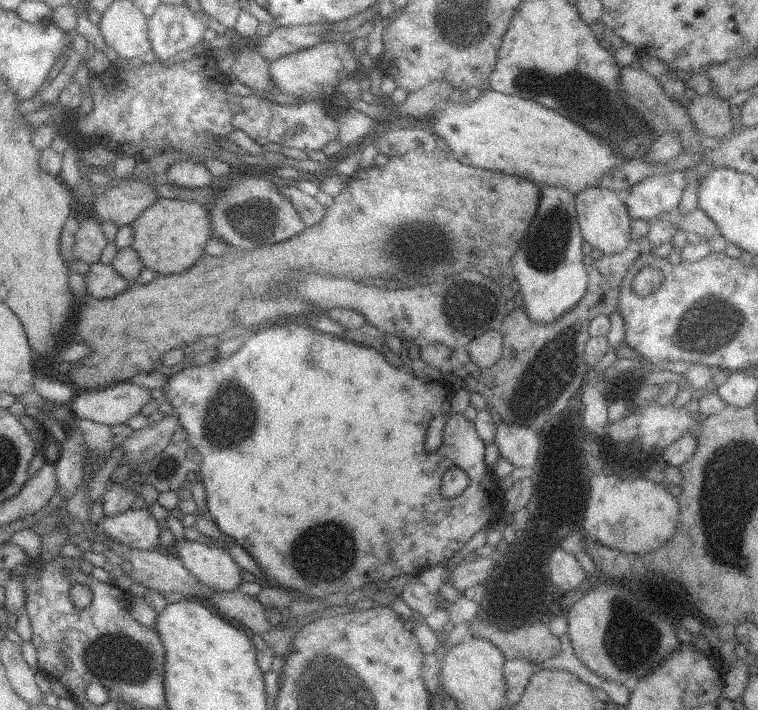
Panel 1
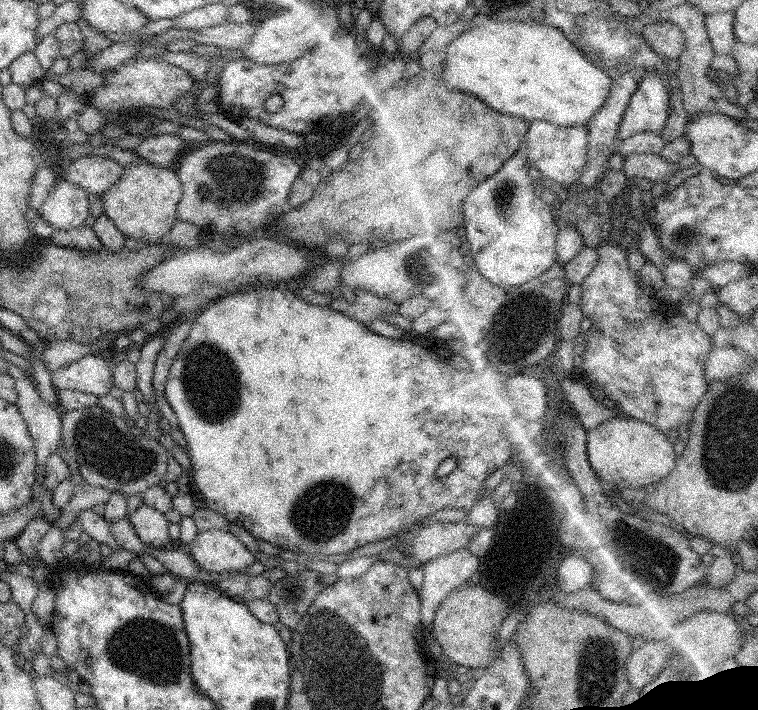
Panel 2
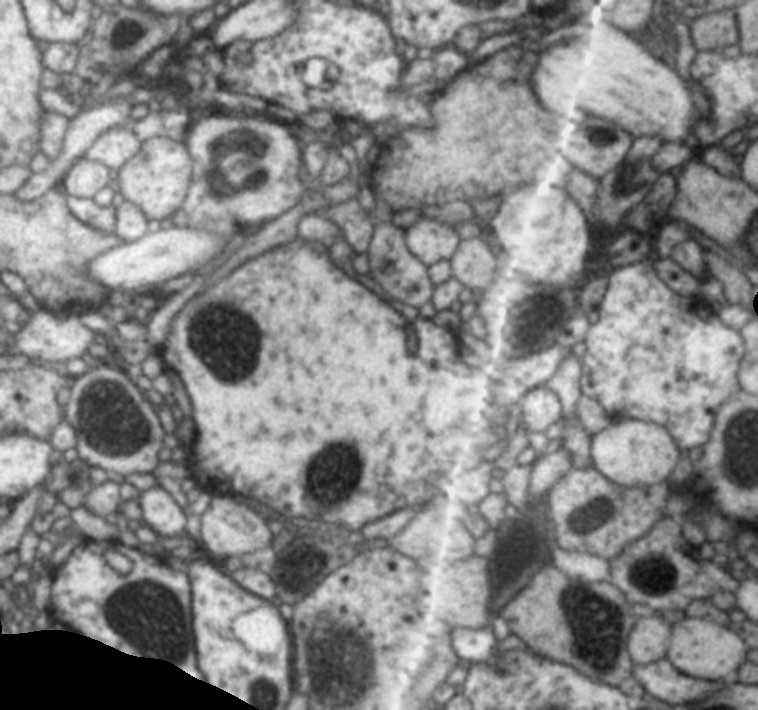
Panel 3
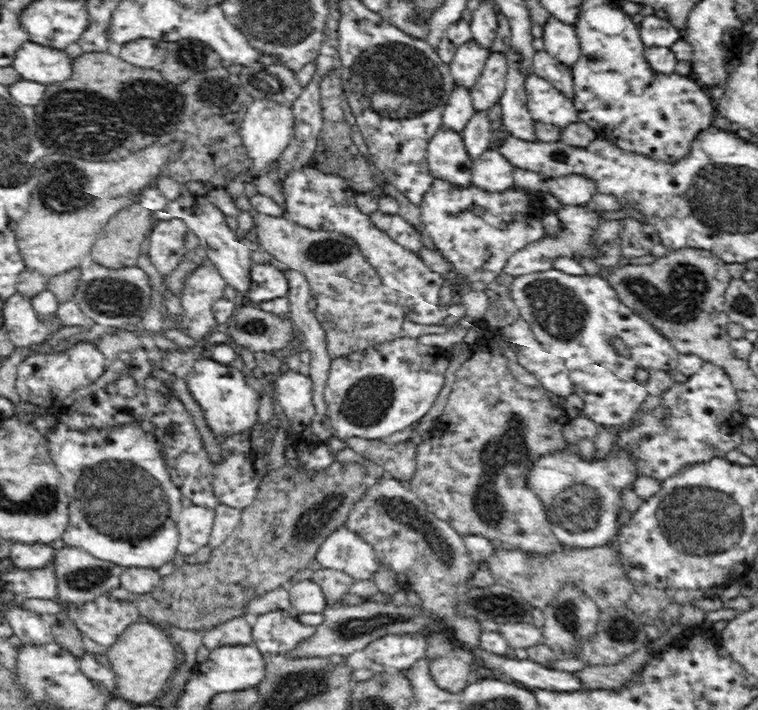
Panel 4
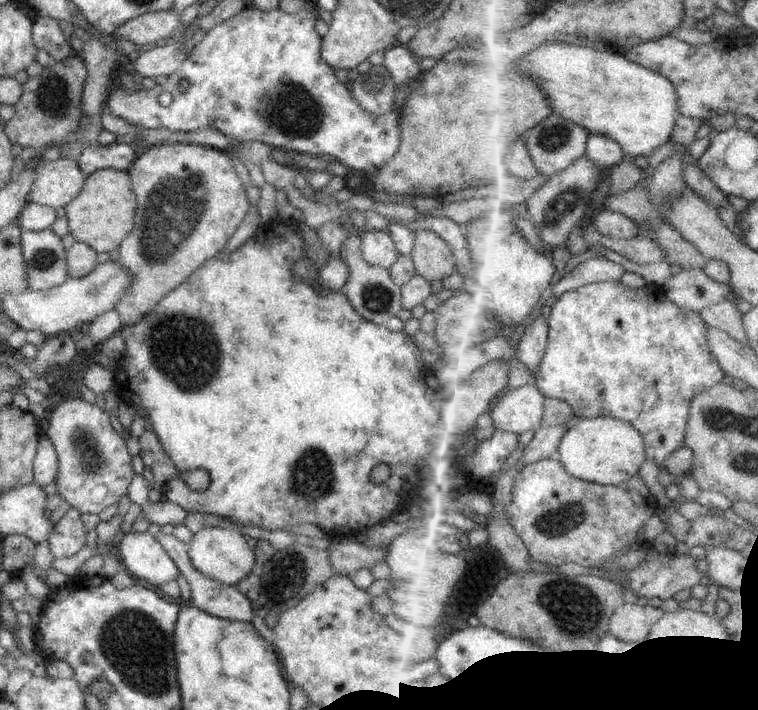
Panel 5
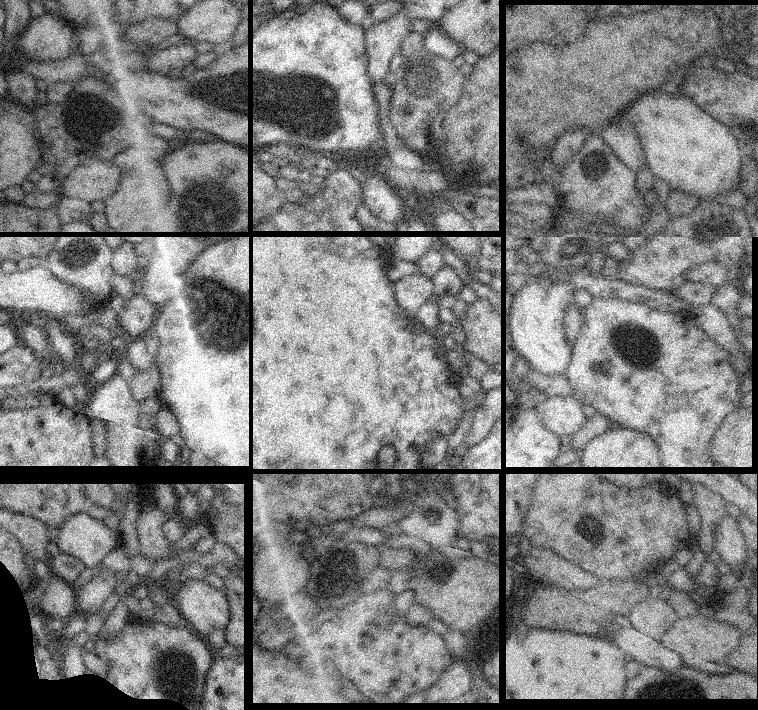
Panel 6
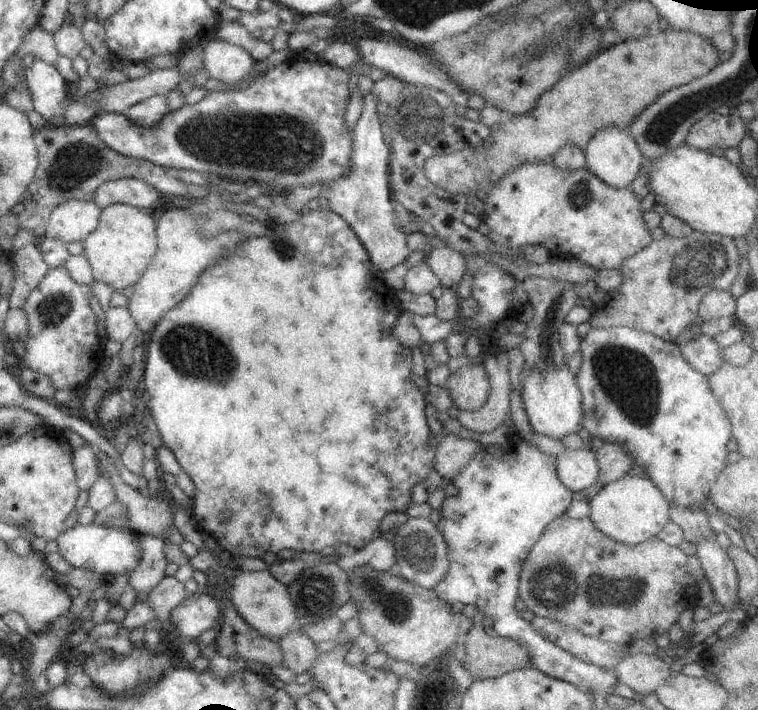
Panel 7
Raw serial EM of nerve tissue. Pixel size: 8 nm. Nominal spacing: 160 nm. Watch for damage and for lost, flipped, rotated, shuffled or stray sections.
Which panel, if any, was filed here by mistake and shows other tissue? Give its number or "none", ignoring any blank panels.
4

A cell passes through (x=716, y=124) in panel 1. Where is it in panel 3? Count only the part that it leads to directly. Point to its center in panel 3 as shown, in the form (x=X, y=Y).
(x=711, y=32)

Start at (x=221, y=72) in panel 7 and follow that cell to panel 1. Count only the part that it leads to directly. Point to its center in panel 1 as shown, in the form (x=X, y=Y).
(x=124, y=28)

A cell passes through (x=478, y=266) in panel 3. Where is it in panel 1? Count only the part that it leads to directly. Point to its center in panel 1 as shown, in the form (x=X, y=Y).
(x=483, y=351)

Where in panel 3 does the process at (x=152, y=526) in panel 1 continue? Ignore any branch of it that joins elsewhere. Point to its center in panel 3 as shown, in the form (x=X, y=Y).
(x=160, y=513)

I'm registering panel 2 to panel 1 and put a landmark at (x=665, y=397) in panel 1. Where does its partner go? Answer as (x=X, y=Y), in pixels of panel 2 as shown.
(x=654, y=327)

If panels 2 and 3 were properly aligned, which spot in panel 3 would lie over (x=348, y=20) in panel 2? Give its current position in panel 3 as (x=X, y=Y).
(x=366, y=8)

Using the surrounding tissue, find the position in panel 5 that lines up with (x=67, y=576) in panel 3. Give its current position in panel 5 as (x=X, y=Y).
(x=46, y=610)

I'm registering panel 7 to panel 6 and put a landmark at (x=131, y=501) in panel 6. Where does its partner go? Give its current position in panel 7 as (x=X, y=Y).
(x=114, y=506)

